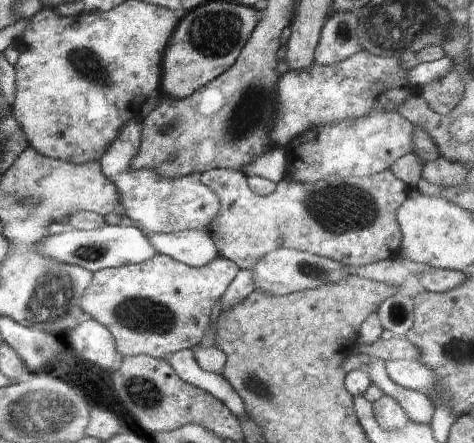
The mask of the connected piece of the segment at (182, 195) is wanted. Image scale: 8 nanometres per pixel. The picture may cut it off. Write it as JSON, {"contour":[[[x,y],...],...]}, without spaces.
{"contour":[[[138,118],[128,120],[118,138],[106,148],[100,158],[102,174],[110,178],[120,194],[122,206],[128,214],[127,221],[140,226],[148,233],[172,233],[184,229],[206,229],[218,212],[218,196],[204,186],[195,176],[184,176],[178,180],[166,180],[154,170],[134,170],[132,160],[140,148],[140,130]]]}

